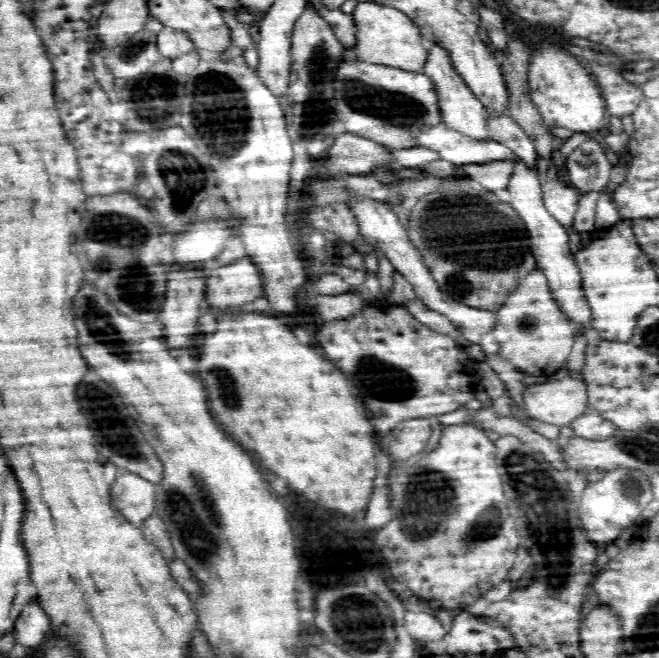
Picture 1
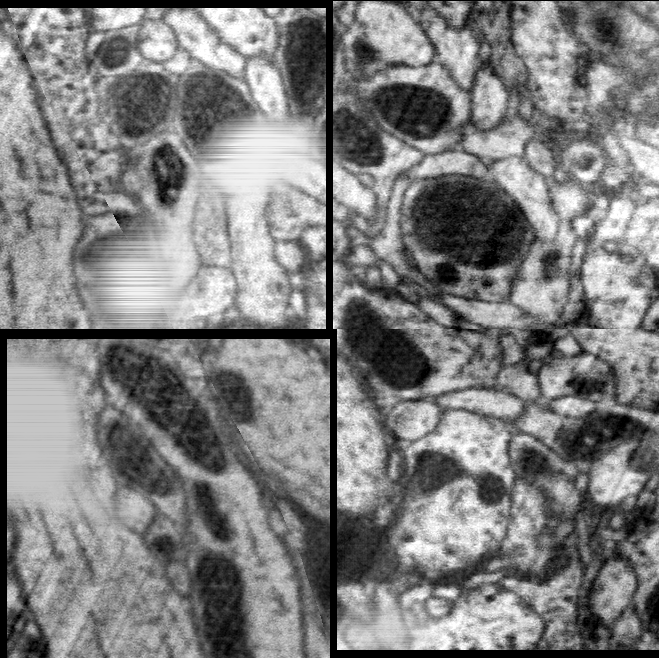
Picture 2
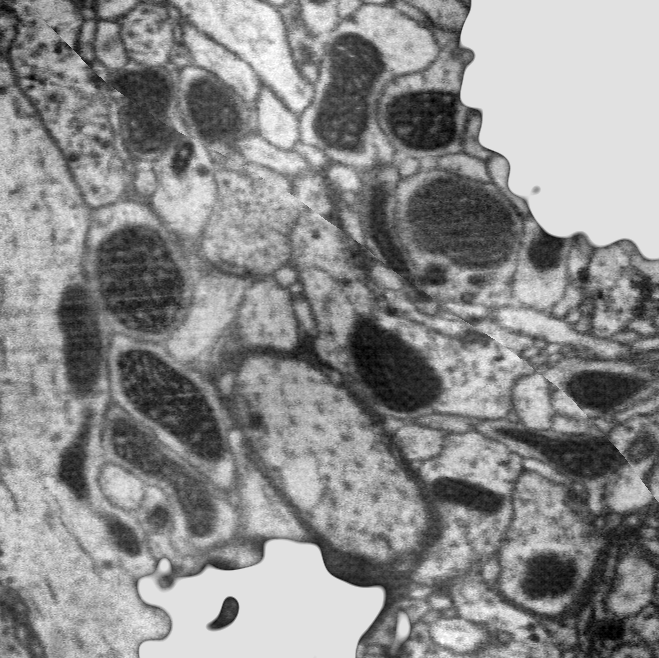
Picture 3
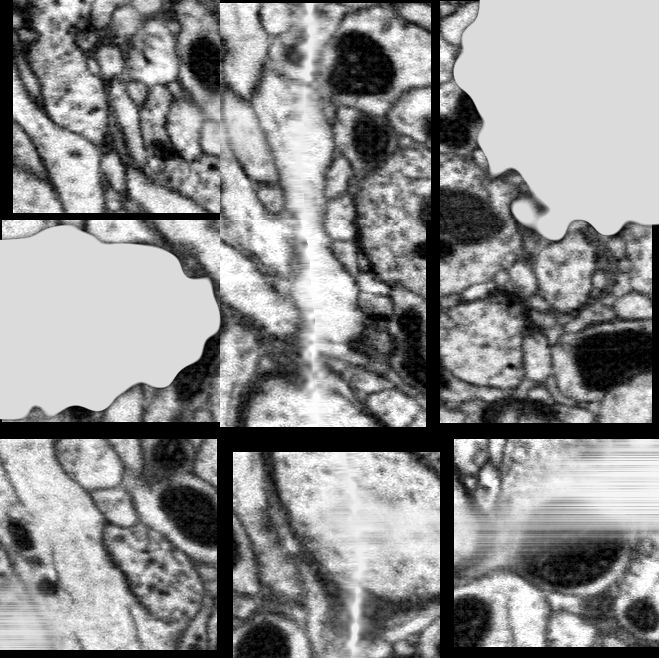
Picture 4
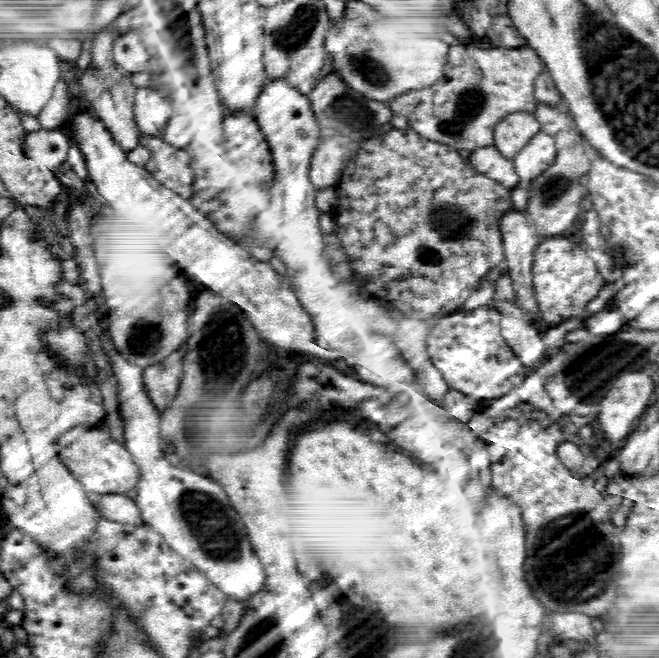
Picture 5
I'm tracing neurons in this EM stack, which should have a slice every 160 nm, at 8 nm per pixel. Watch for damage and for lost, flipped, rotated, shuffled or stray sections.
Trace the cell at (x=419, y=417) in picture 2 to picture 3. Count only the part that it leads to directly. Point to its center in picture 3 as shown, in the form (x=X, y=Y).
(x=418, y=443)

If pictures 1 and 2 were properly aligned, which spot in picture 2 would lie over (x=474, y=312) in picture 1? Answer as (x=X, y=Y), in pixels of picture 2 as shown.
(x=473, y=303)

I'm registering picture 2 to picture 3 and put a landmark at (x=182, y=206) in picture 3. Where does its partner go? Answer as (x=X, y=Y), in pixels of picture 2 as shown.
(x=164, y=198)

